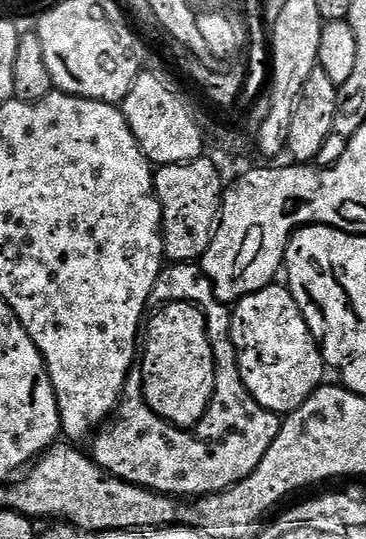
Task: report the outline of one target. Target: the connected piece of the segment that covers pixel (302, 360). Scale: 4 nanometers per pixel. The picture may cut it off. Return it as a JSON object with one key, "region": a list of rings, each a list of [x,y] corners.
{"region":[[[287,286],[264,287],[258,293],[247,295],[235,304],[232,311],[232,340],[242,381],[246,381],[246,389],[250,389],[258,405],[275,411],[281,417],[298,410],[314,394],[316,388],[325,382],[326,364],[324,356],[320,353],[320,345],[312,336],[312,330],[306,325],[306,317],[302,309],[298,309]]]}

